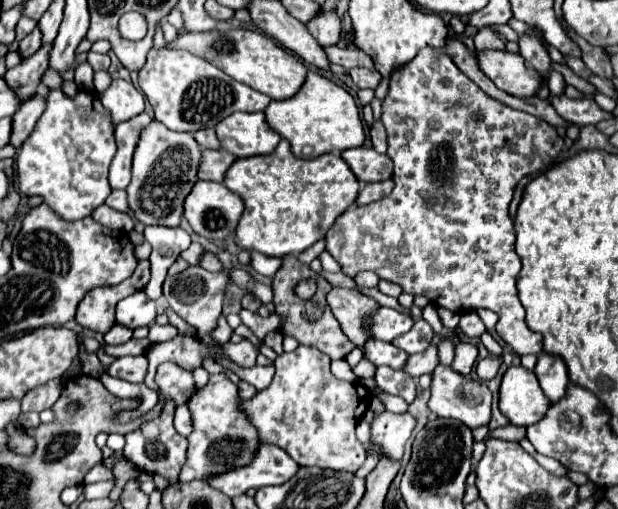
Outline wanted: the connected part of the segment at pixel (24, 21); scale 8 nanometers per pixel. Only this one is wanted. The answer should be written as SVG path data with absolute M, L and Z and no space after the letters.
M22 16L22 18L20 18L20 22L16 24L16 42L20 42L24 36L28 36L34 28L36 28L36 22L34 22L32 18Z

